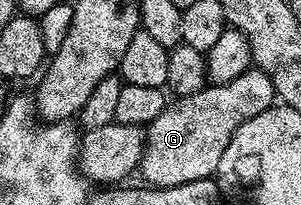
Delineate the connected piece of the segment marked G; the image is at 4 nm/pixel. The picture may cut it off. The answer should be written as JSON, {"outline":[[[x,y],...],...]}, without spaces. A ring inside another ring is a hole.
{"outline":[[[246,69],[227,83],[208,84],[193,95],[176,98],[146,126],[146,151],[139,168],[148,186],[164,189],[212,178],[219,169],[225,147],[241,124],[267,110],[276,100],[272,80],[260,69]]]}

